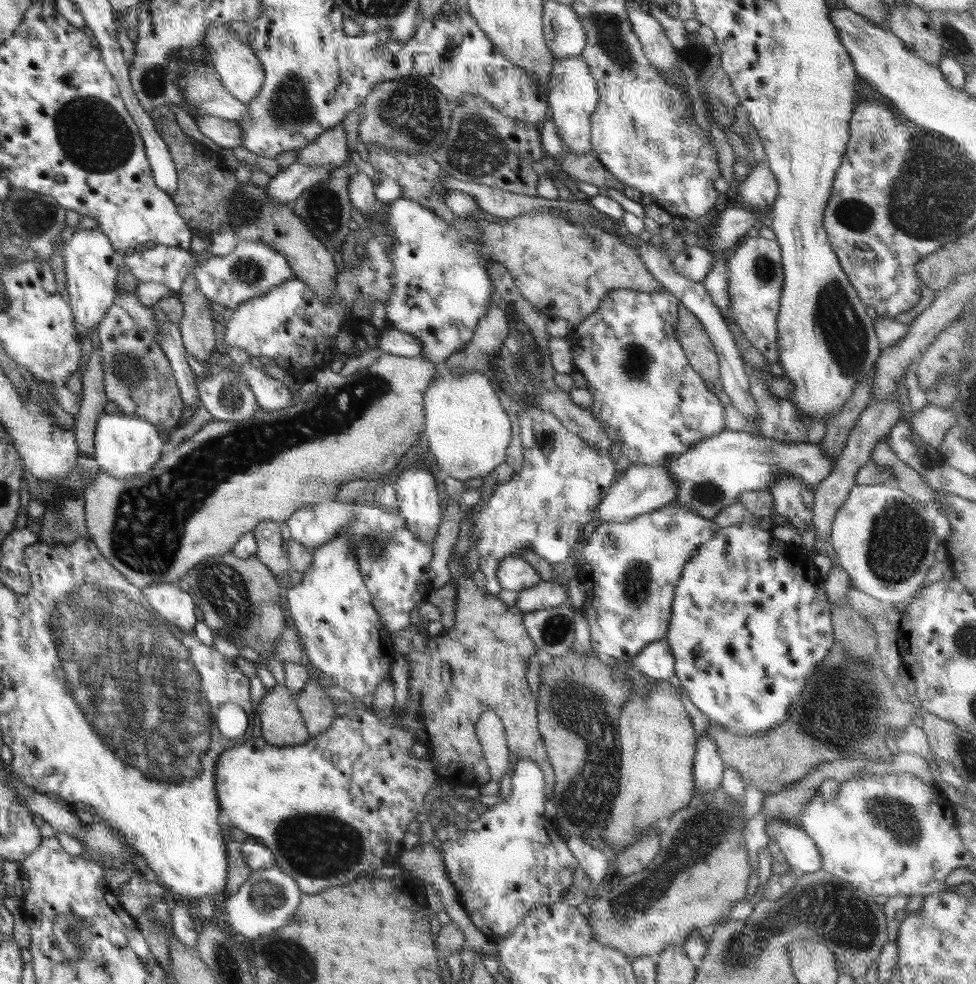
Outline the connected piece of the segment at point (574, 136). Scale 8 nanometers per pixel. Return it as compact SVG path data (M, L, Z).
M581 55L555 57L550 72L550 92L548 92L548 106L550 120L555 122L567 150L574 154L594 154L590 138L590 116L598 106L598 91L596 81L588 64Z

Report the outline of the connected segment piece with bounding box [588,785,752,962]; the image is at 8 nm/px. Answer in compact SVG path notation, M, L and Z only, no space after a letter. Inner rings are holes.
M720 785L712 793L693 793L690 804L676 811L663 826L661 848L656 859L644 870L620 878L611 891L592 896L588 923L600 943L620 949L630 962L642 955L657 957L664 947L684 945L693 928L718 926L716 923L726 920L731 908L746 897L745 889L752 874L752 866L743 831L744 804L736 804L722 789Z

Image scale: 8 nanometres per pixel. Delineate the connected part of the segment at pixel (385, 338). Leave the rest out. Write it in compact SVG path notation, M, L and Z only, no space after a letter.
M390 325L379 330L377 341L376 348L380 353L388 352L405 357L418 357L422 350L420 338L412 333L396 330Z

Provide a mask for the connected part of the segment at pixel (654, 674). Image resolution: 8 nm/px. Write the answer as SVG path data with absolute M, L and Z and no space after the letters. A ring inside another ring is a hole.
M666 638L651 642L638 652L638 656L627 661L631 668L648 676L650 680L669 679L675 675L674 655Z

